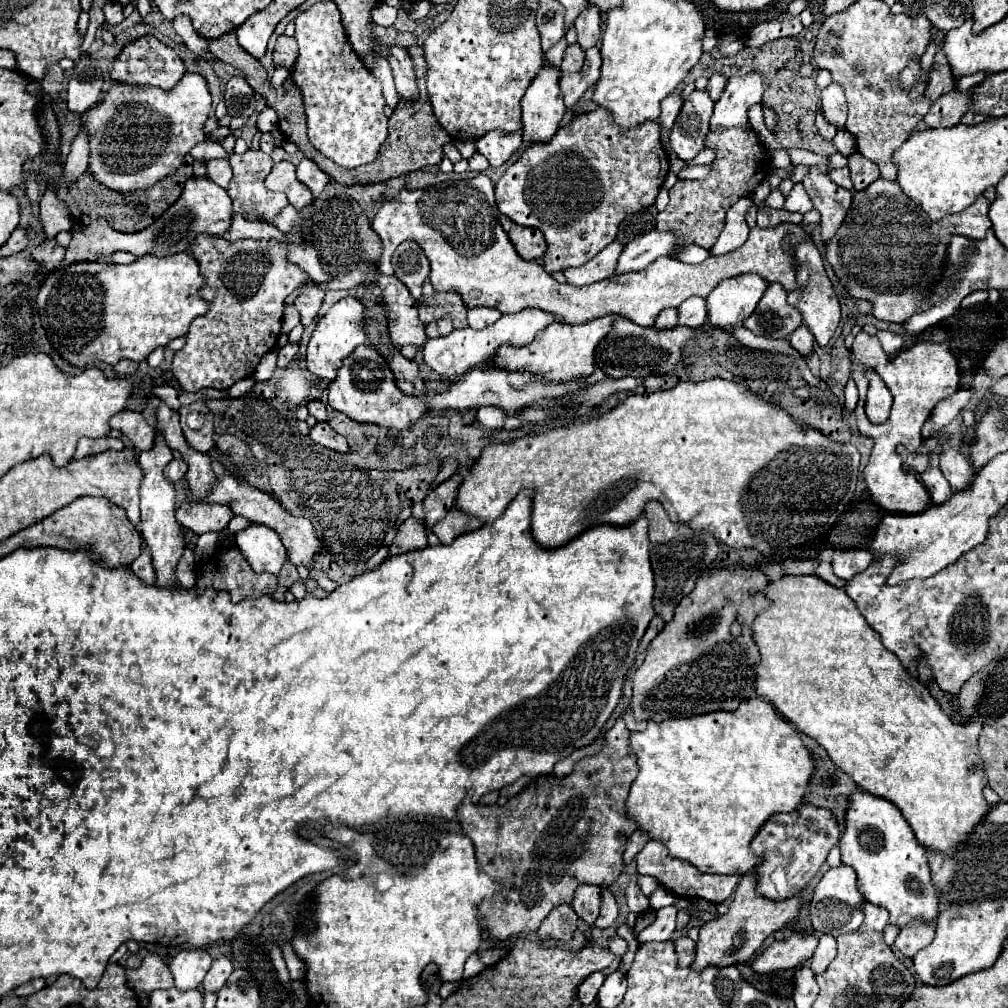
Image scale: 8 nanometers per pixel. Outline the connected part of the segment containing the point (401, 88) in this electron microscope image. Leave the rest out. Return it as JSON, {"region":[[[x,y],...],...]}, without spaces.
{"region":[[[388,45],[386,59],[388,59],[390,67],[392,67],[394,83],[396,83],[398,93],[404,99],[416,99],[418,89],[416,89],[416,83],[414,83],[414,67],[412,67],[412,61],[410,61],[406,49],[396,47],[396,45]]]}

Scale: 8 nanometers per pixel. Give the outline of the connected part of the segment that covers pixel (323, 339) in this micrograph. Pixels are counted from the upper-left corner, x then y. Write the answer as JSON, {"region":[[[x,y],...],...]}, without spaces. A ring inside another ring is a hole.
{"region":[[[344,297],[336,305],[330,307],[330,311],[318,321],[316,331],[310,337],[306,363],[308,369],[322,379],[332,381],[338,375],[338,369],[342,367],[342,361],[358,347],[366,343],[366,331],[364,331],[364,317],[362,317],[362,303],[356,297]]]}

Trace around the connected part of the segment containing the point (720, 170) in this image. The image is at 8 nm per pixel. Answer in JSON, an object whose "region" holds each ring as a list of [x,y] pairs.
{"region":[[[718,129],[716,133],[710,133],[706,137],[706,147],[716,149],[716,159],[712,163],[710,175],[700,181],[678,179],[670,189],[668,207],[656,217],[656,229],[672,231],[680,245],[694,243],[710,249],[726,225],[728,209],[740,197],[754,193],[754,189],[768,177],[772,163],[768,157],[768,149],[764,149],[756,133],[748,133],[746,129]]]}

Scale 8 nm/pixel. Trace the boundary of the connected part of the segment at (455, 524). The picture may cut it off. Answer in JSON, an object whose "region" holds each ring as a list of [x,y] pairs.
{"region":[[[452,509],[444,519],[440,519],[432,531],[434,535],[440,539],[442,545],[450,545],[456,537],[476,531],[480,529],[480,521],[476,521],[476,517],[464,517],[464,513],[456,513],[456,509]]]}

